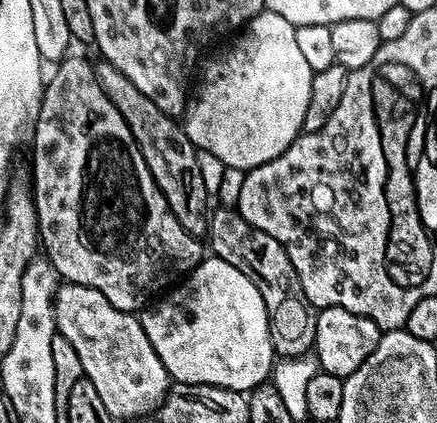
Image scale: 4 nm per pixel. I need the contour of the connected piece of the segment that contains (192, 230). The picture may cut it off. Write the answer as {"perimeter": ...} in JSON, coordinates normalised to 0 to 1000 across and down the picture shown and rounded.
{"perimeter":[[[231,142],[220,149],[222,187],[245,217],[254,246],[272,255],[272,274],[291,284],[291,303],[309,322],[309,340],[318,340],[318,359],[327,359],[327,378],[336,378],[336,397],[346,397],[346,416],[373,454],[391,501],[400,501],[400,520],[428,539],[428,548],[444,558],[460,558],[476,546],[478,511],[483,504],[483,461],[465,435],[465,416],[455,409],[455,378],[451,376],[453,352],[439,331],[423,319],[421,296],[407,281],[373,267],[272,161],[263,161],[252,147]]]}

